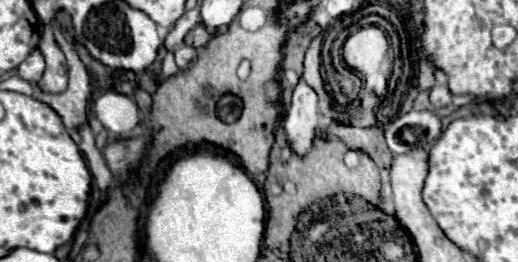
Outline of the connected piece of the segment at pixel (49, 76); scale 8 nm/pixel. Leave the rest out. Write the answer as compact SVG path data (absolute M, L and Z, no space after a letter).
M45 26L39 50L45 56L47 68L37 86L41 88L41 92L63 92L67 88L67 62L61 48L53 40L53 32L49 26Z

